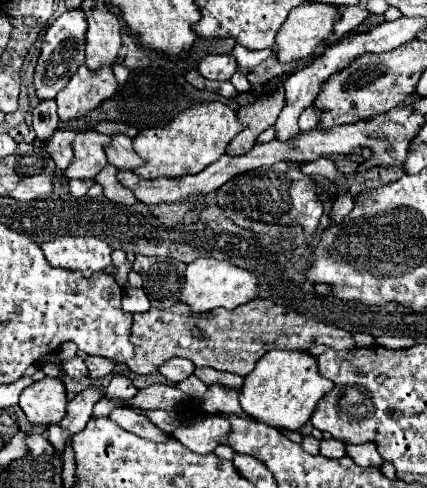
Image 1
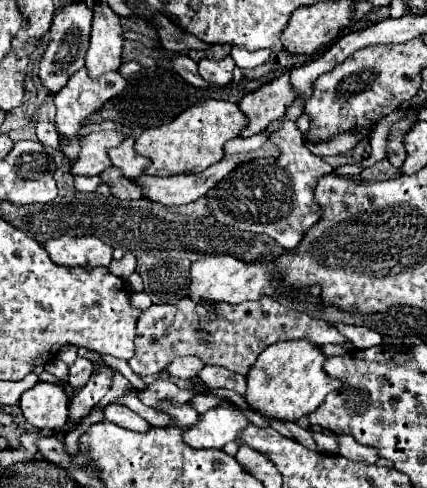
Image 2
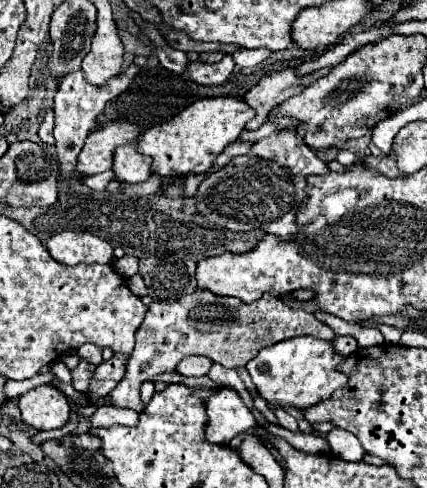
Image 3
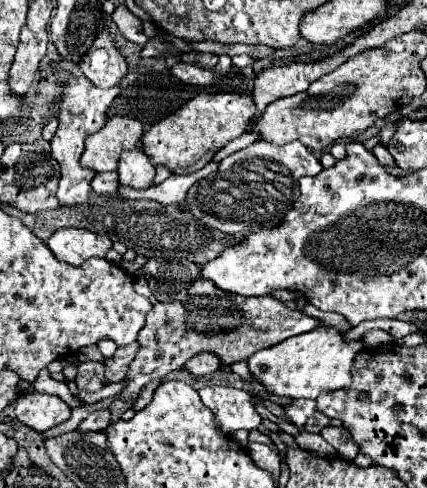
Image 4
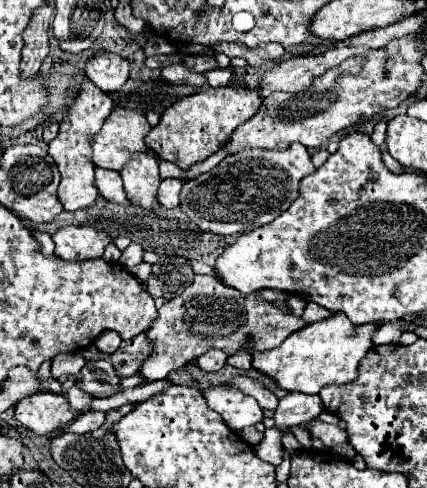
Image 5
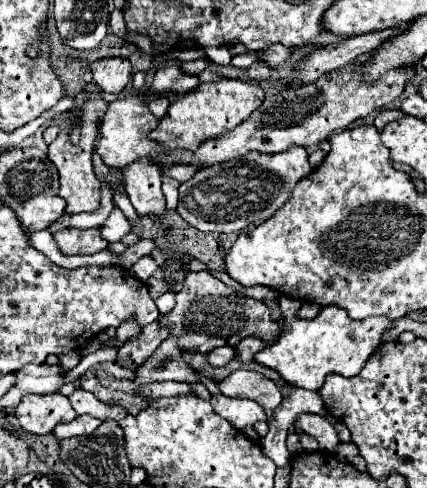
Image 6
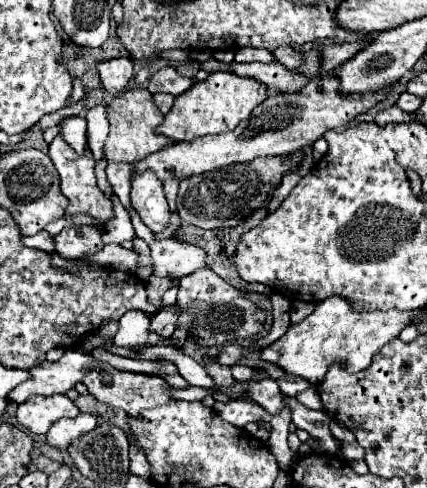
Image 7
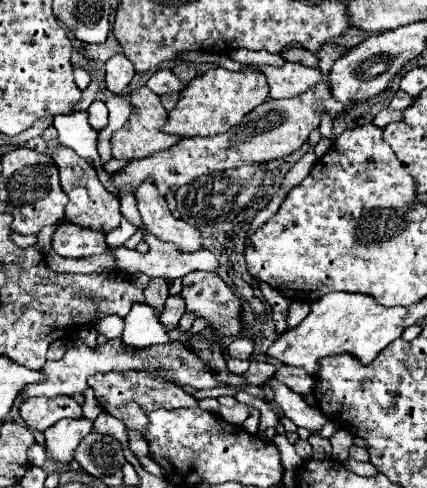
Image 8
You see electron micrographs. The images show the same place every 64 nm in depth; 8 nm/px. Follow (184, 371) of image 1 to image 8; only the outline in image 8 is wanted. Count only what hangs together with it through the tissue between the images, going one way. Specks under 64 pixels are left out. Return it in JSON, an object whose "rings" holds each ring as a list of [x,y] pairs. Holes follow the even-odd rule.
{"rings":[[[236,338],[234,342],[228,344],[226,352],[230,358],[238,358],[238,360],[248,360],[248,356],[254,350],[254,342],[250,338]]]}

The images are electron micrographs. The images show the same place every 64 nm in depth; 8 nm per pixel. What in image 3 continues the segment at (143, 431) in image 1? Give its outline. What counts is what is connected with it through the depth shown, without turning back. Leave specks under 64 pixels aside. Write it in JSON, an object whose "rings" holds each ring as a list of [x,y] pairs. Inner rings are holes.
{"rings":[[[104,404],[96,410],[96,414],[90,416],[92,426],[110,426],[110,424],[122,424],[122,426],[136,426],[138,424],[138,412],[132,412],[128,408],[118,408],[112,404]]]}

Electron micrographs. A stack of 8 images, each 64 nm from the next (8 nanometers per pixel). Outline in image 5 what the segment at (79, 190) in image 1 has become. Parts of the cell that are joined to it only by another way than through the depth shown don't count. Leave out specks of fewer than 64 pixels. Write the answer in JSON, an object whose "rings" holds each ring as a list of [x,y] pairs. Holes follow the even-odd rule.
{"rings":[[[96,168],[96,190],[106,200],[112,200],[116,204],[130,204],[126,198],[126,192],[122,188],[120,174],[114,170]]]}

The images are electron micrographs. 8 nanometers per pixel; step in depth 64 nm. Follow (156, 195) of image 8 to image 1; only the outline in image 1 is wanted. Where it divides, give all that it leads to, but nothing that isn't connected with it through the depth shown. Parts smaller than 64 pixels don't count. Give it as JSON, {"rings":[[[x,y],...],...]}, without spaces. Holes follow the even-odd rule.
{"rings":[[[114,134],[112,142],[106,144],[104,150],[106,150],[108,162],[114,164],[116,168],[134,170],[136,166],[142,164],[140,156],[136,156],[136,152],[132,148],[132,138],[128,138],[126,134]]]}

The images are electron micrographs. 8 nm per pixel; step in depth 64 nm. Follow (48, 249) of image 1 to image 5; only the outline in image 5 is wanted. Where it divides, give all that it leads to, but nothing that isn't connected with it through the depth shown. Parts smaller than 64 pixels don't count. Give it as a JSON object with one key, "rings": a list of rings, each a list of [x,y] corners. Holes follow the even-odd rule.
{"rings":[[[62,226],[52,236],[52,240],[56,244],[54,254],[70,262],[100,258],[104,254],[104,248],[112,242],[108,234],[86,226]]]}

